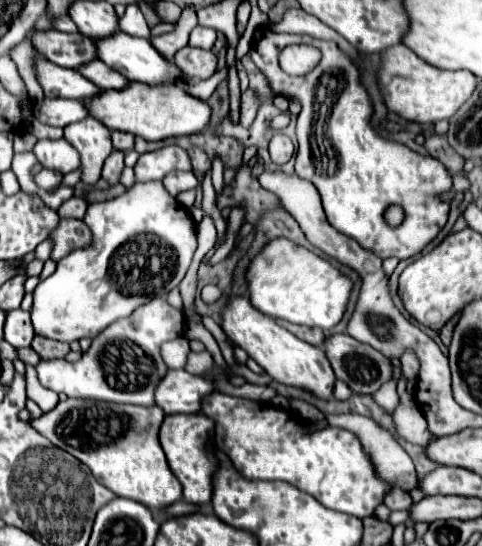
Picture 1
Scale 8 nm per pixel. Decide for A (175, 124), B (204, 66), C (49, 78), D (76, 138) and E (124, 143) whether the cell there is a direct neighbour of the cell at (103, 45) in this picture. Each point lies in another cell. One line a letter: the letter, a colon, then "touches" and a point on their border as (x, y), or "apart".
A: touches (154, 85)
B: touches (183, 70)
C: apart
D: apart
E: apart

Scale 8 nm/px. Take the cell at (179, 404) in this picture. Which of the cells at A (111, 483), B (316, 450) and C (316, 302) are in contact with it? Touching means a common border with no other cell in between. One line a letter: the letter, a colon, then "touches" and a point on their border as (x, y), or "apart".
A: touches (161, 409)
B: touches (205, 398)
C: apart

